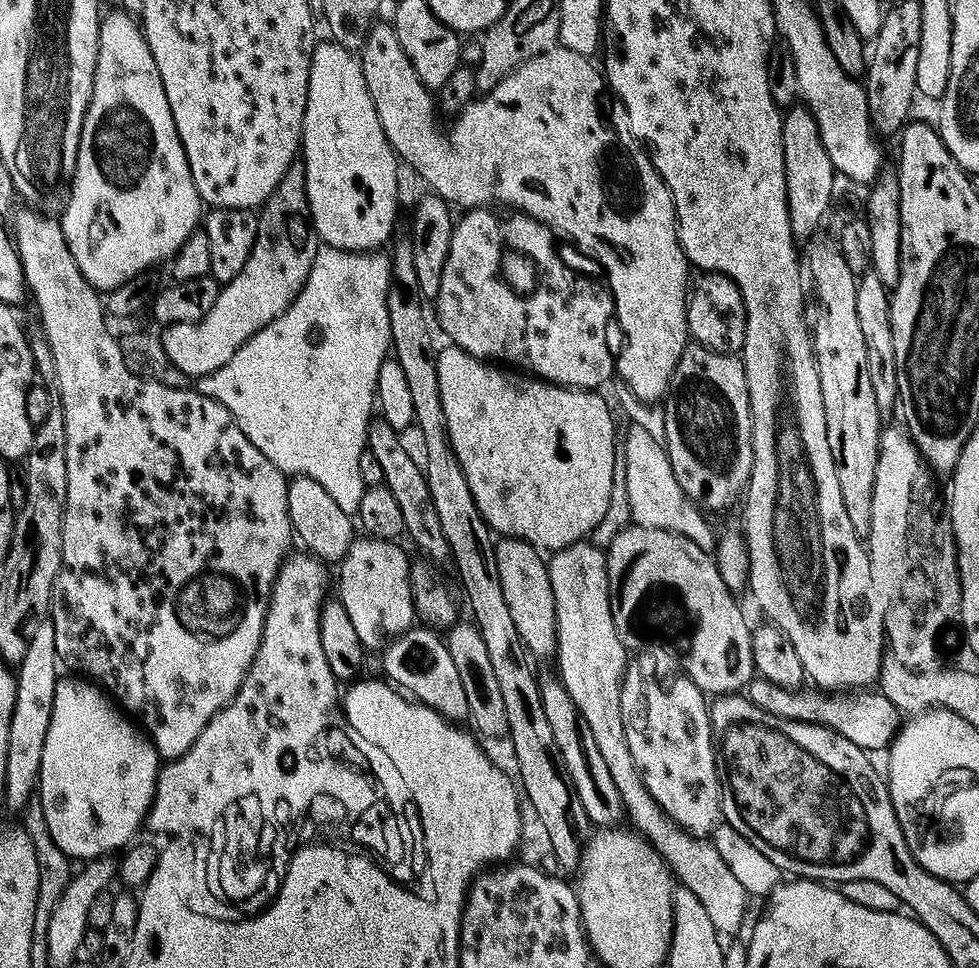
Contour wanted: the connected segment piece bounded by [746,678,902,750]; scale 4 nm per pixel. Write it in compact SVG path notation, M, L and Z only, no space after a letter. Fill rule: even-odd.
M753 678L748 684L746 695L754 706L774 714L778 718L787 720L800 720L804 724L823 724L832 728L838 734L850 738L854 746L865 750L872 748L887 749L892 739L900 731L902 713L899 708L890 702L879 690L841 690L829 694L824 690L793 690L776 686L774 682Z

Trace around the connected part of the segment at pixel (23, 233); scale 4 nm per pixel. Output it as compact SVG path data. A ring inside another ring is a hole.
M31 206L23 207L17 210L10 228L14 233L16 251L20 254L27 291L36 299L36 308L40 311L43 339L48 341L54 354L55 391L66 418L66 523L62 526L62 564L54 582L50 609L50 619L54 622L54 646L58 646L63 667L73 668L76 671L73 673L83 674L103 686L125 713L135 717L139 727L156 747L156 754L161 761L177 760L186 754L186 750L190 750L190 746L194 746L198 734L202 734L215 712L232 701L232 696L240 689L240 683L254 662L254 654L262 638L272 584L294 543L294 531L287 510L289 481L270 462L270 458L266 458L266 454L262 454L262 450L258 450L258 446L254 446L254 442L250 442L250 438L238 430L234 418L218 402L191 387L174 389L158 381L139 377L126 368L117 337L108 333L109 325L106 323L101 293L93 288L82 270L78 270L78 262L74 262L70 246L66 246L59 219L38 212Z

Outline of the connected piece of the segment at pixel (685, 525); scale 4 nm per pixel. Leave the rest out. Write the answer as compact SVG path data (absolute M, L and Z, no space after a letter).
M636 424L622 436L622 480L624 492L628 495L628 508L632 511L631 523L644 528L657 528L667 532L677 532L679 536L690 538L702 550L711 553L717 544L717 533L712 533L708 525L709 517L678 486L674 470L670 466L668 450L648 428Z

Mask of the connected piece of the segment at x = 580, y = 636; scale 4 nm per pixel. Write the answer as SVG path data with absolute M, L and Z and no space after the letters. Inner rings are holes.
M577 542L553 551L547 561L550 574L550 586L554 590L554 610L556 611L556 650L554 661L560 667L558 679L566 686L570 698L574 698L574 706L582 714L586 726L590 726L590 734L594 734L594 743L602 753L602 759L609 769L610 778L618 784L619 796L622 798L625 813L633 820L633 827L652 845L668 865L675 879L700 899L710 922L714 923L716 931L727 935L736 931L744 920L748 895L738 878L729 869L717 848L709 839L693 836L680 825L673 822L654 798L646 790L644 780L636 766L634 758L630 758L630 746L626 746L626 726L622 726L622 710L620 709L620 694L626 684L626 649L618 638L610 594L608 593L608 571L606 570L606 552L603 547L595 548L589 542Z

